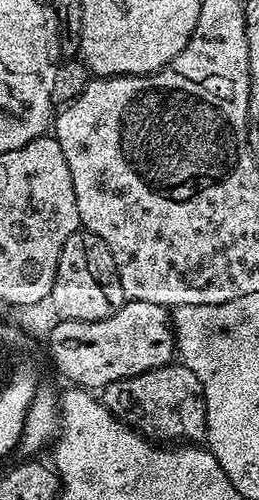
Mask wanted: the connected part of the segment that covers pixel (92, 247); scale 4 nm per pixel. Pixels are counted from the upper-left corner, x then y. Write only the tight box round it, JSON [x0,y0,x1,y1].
[49,228,124,322]

